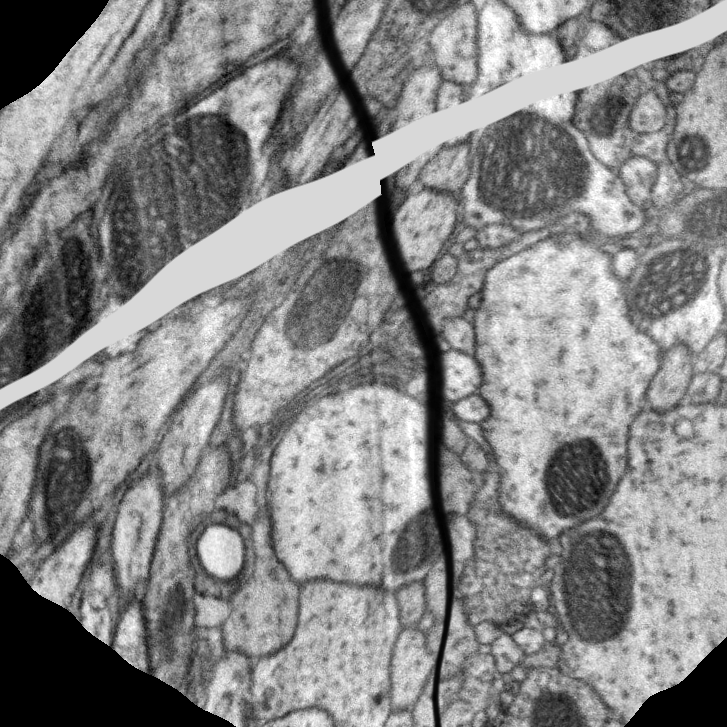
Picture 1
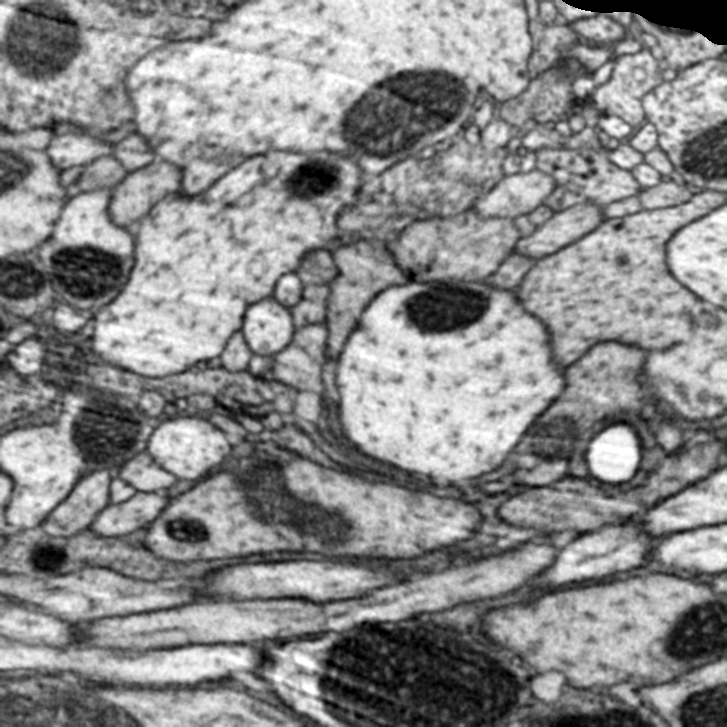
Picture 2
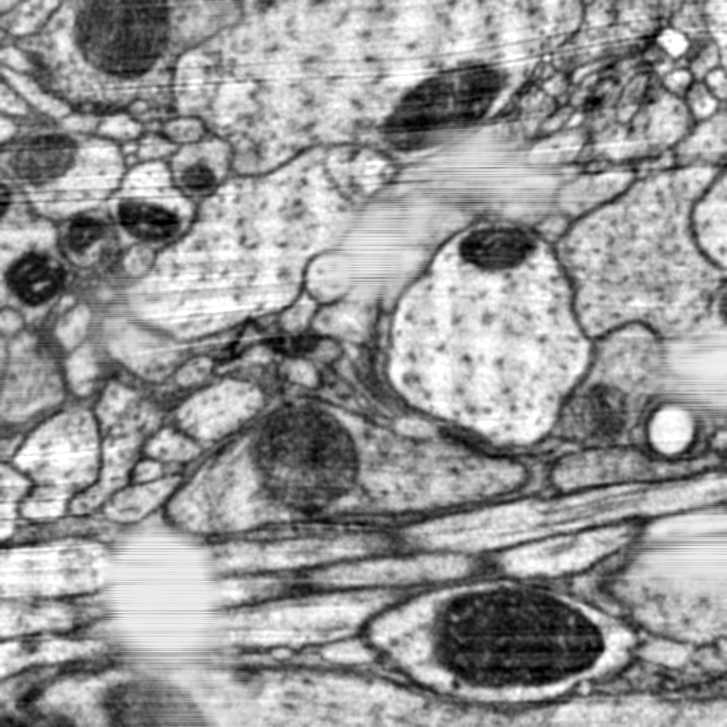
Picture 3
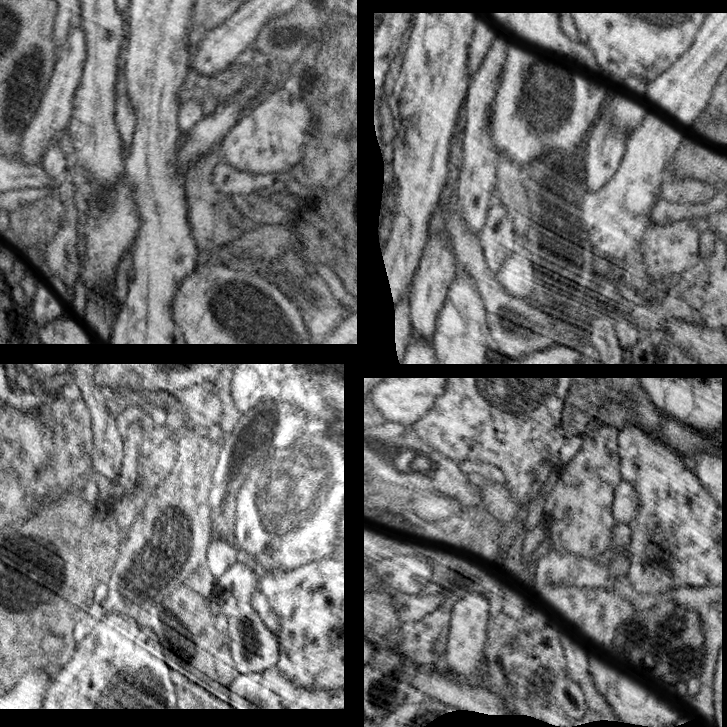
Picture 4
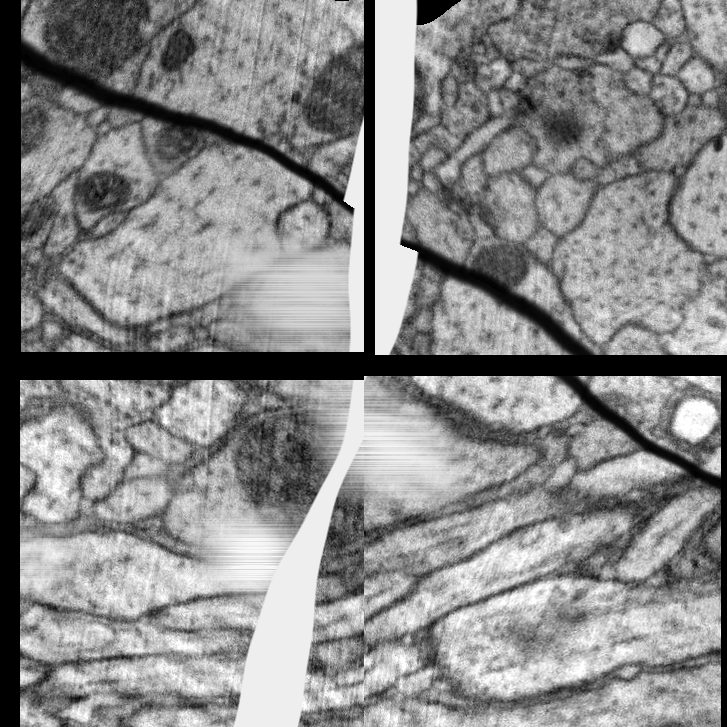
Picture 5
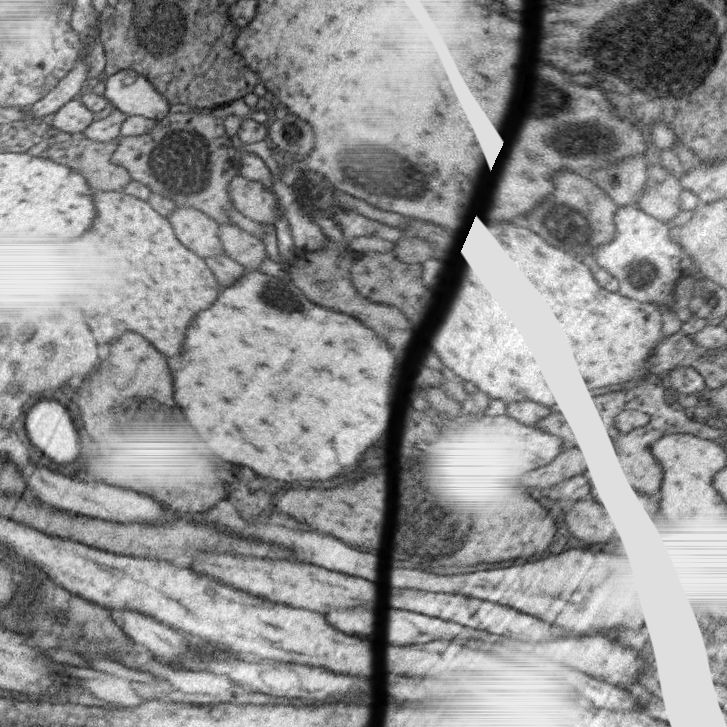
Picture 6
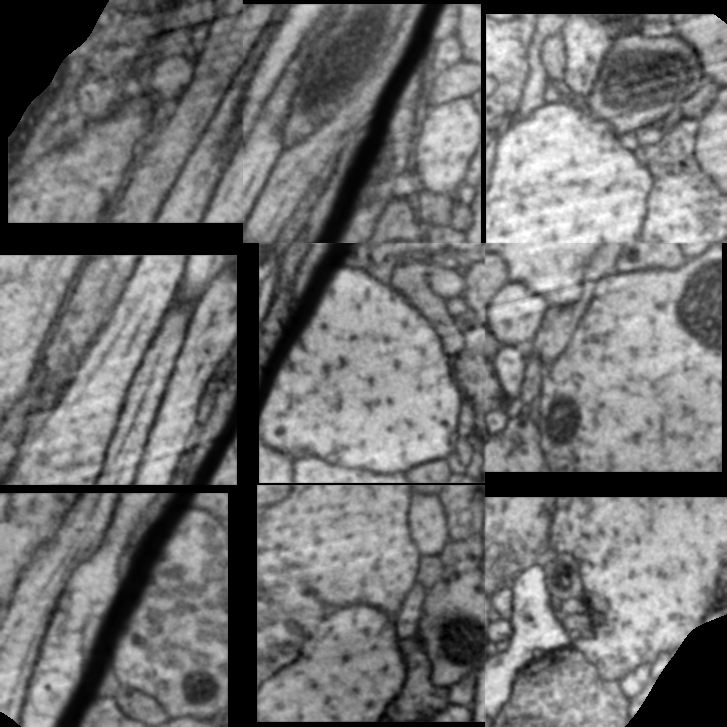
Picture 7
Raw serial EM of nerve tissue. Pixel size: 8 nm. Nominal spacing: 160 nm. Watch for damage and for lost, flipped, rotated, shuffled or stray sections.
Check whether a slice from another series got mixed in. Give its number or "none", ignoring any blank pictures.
4

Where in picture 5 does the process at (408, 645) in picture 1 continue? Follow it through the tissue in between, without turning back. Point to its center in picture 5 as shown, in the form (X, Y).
(564, 200)

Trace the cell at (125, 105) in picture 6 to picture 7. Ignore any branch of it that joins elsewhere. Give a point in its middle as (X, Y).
(534, 627)

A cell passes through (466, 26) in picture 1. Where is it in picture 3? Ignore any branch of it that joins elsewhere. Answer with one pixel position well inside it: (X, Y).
(129, 421)

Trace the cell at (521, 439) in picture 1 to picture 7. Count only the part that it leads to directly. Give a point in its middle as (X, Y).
(568, 197)

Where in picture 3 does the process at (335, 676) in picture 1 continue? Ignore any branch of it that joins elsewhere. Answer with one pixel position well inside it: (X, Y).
(636, 260)

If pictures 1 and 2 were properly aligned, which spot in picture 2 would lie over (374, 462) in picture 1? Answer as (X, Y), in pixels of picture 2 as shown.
(444, 389)

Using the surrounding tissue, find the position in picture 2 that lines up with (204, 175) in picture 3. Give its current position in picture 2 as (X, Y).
(123, 217)

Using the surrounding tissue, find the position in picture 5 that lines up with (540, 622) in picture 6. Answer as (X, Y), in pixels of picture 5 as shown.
(151, 608)

